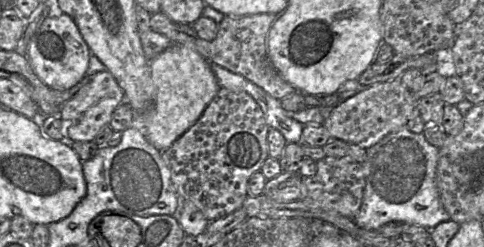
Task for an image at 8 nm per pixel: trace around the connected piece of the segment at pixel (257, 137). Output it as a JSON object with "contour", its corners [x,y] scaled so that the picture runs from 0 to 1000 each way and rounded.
{"contour":[[[455,356],[407,494],[335,615],[368,794],[376,810],[395,814],[432,899],[498,842],[512,794],[517,713],[537,692],[556,636],[554,534],[545,457],[523,393],[508,372]]]}

